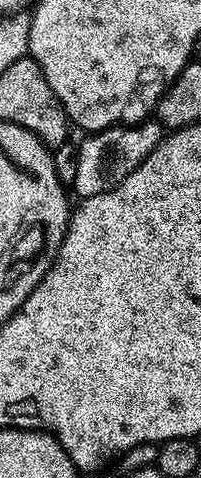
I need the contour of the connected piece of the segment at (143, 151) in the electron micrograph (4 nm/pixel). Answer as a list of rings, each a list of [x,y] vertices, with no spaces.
[[[147,120],[137,124],[123,124],[121,126],[109,126],[106,130],[91,133],[82,143],[77,143],[78,163],[76,164],[76,180],[74,181],[73,193],[78,193],[79,199],[91,198],[100,192],[108,192],[113,186],[118,186],[132,173],[141,162],[148,157],[156,148],[156,144],[164,137],[164,127],[157,120]]]

